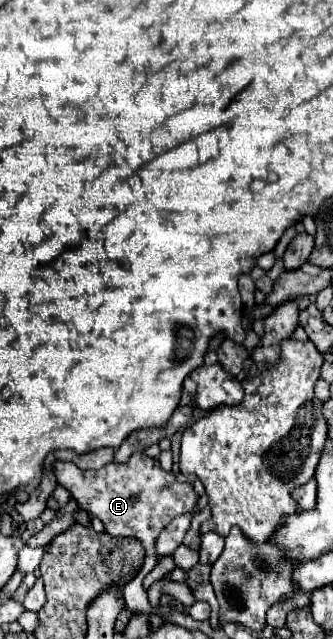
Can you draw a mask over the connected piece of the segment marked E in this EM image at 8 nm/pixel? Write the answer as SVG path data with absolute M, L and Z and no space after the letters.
M134 453L126 463L108 463L98 471L84 471L72 463L54 463L54 475L58 485L66 487L78 505L90 515L98 517L106 533L114 537L136 537L147 551L147 558L140 572L128 582L124 589L124 600L131 611L152 613L143 580L156 567L156 549L154 541L160 531L178 515L190 513L196 507L198 495L190 483L180 483L174 473L166 473L158 459L152 459L144 453Z

